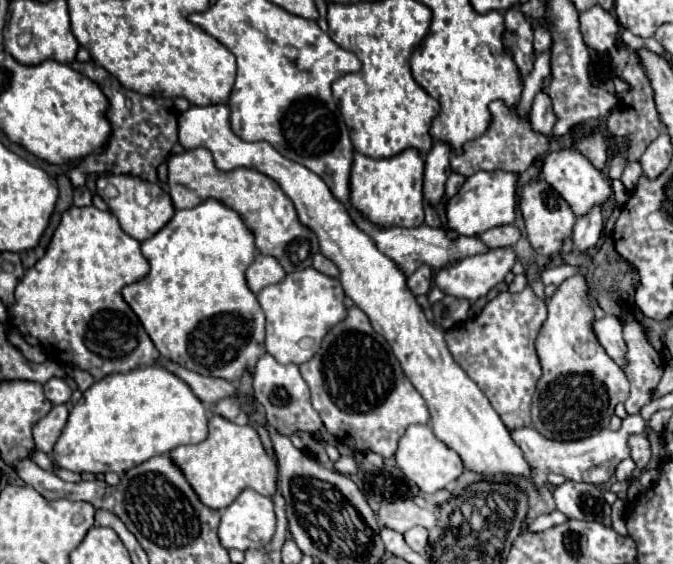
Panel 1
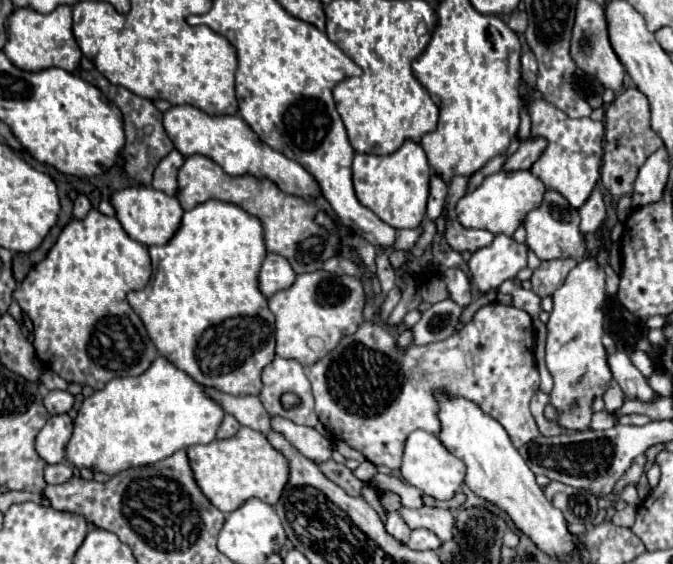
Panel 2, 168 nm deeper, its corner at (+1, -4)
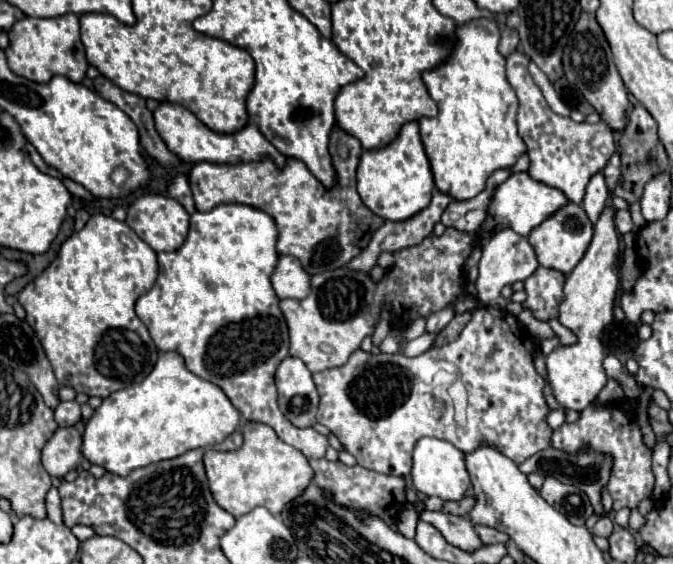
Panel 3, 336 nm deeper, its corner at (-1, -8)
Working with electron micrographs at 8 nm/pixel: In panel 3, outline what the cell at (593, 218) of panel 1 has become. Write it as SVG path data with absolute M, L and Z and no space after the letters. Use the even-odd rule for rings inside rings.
M594 174L592 180L588 182L586 196L582 200L582 208L586 210L586 214L588 214L588 218L590 218L592 224L598 222L598 216L606 208L608 198L610 198L610 192L608 192L608 186L604 182L604 176L602 174Z

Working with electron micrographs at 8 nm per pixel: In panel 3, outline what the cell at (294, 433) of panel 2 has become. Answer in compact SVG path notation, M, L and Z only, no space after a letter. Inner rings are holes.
M220 204L210 212L194 212L190 216L190 234L186 242L174 252L158 254L158 280L148 294L138 298L136 314L162 352L178 352L184 356L186 368L202 380L220 386L246 420L268 424L276 430L278 438L298 448L306 458L322 458L330 446L328 438L314 428L296 428L290 424L276 402L274 372L288 356L288 328L270 284L270 274L278 262L276 236L274 220L266 212L246 204Z

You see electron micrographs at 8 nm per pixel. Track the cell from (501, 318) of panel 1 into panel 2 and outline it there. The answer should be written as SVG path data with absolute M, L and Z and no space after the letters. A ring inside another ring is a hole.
M492 302L492 304L482 306L482 308L474 314L474 318L472 318L466 326L462 326L460 332L454 332L454 334L448 336L446 340L430 342L430 344L426 344L426 346L408 346L406 350L400 350L400 348L398 348L398 344L396 344L396 340L394 340L394 336L392 336L390 332L386 332L386 330L380 328L380 326L374 326L372 322L364 322L364 324L358 328L358 332L354 332L352 336L344 336L344 340L342 340L328 356L324 356L322 360L318 360L314 366L306 366L304 372L306 372L306 376L308 376L310 384L312 384L312 392L314 392L314 398L316 398L316 416L318 416L318 420L326 426L326 430L330 430L332 436L344 440L350 448L362 452L364 458L370 460L370 462L376 464L376 466L388 466L388 468L392 468L392 470L400 468L404 444L406 444L406 438L408 438L410 432L414 432L414 430L426 430L426 432L430 432L430 434L438 434L438 432L440 432L438 404L436 404L436 398L434 398L436 390L448 392L448 394L454 396L454 398L466 398L466 400L474 402L476 406L480 406L484 414L488 414L490 418L498 420L498 422L504 426L504 430L508 432L508 436L510 436L514 448L520 448L520 446L528 444L530 440L534 440L534 438L540 434L540 432L538 432L538 426L536 426L536 422L534 422L534 418L532 418L532 414L530 414L530 408L528 408L532 396L534 396L534 394L538 392L538 388L540 388L540 376L538 376L536 360L534 360L534 328L532 328L532 318L530 318L524 310L518 310L518 308L514 308L514 306L506 306L506 304L500 304L500 302Z

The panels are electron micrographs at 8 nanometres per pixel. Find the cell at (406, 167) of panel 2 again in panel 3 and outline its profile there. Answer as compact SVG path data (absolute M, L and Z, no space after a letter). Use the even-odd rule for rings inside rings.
M418 122L404 124L400 136L390 146L382 150L364 150L356 172L356 184L362 202L384 220L402 222L422 212L430 204L434 176L420 138Z

